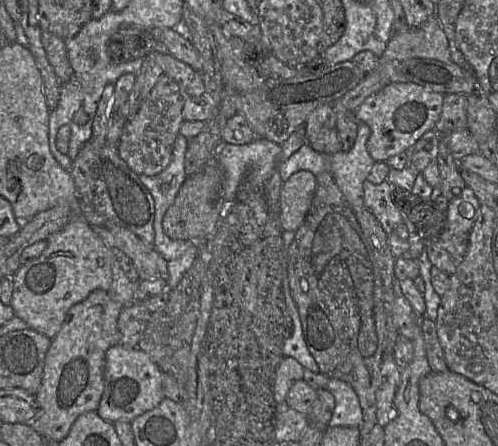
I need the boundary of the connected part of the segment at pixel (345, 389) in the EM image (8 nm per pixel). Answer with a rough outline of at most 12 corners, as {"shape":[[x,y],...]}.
{"shape":[[329,378],[335,399],[328,427],[357,427],[363,421],[352,386]]}

